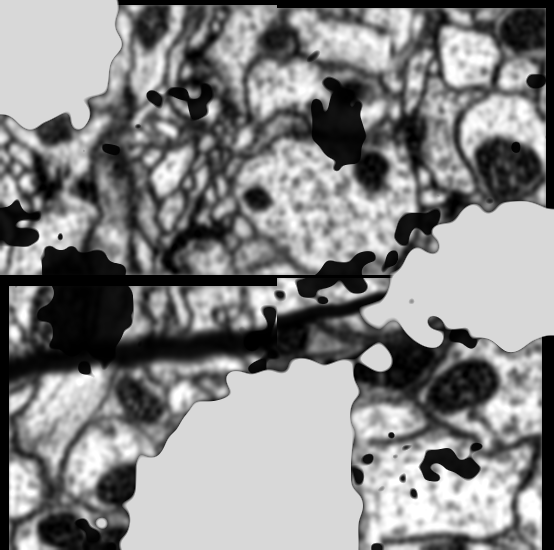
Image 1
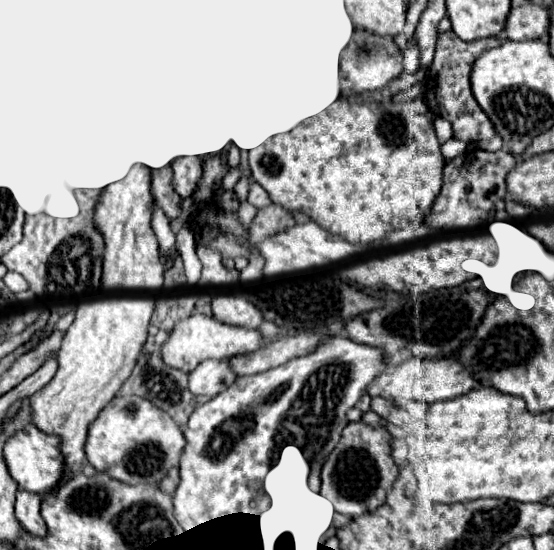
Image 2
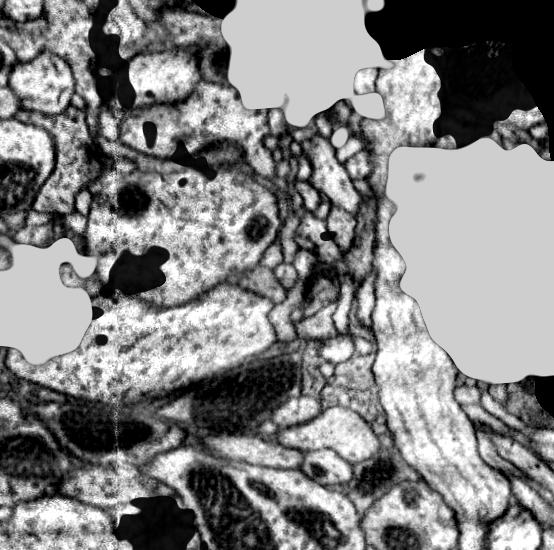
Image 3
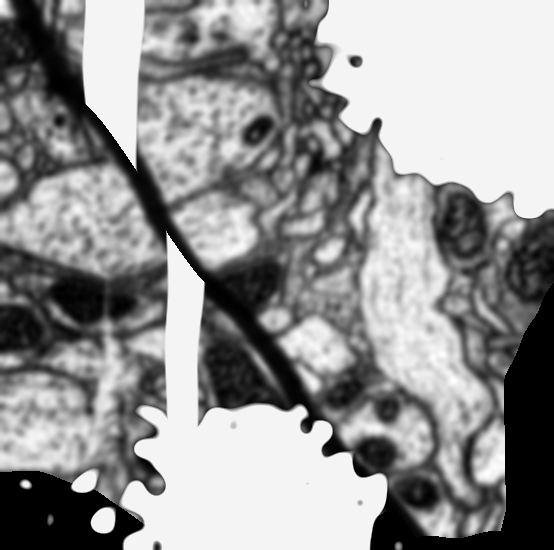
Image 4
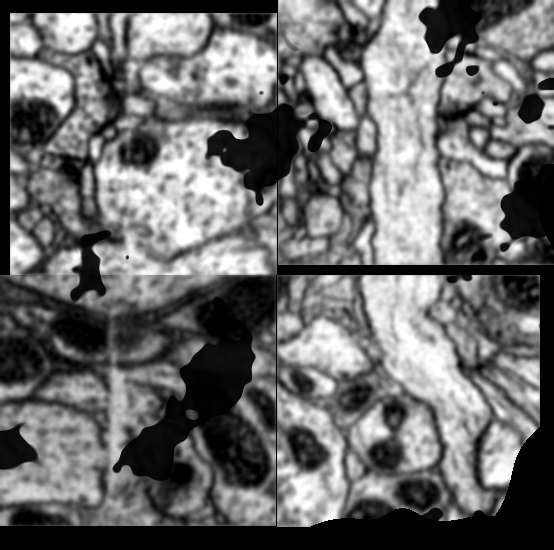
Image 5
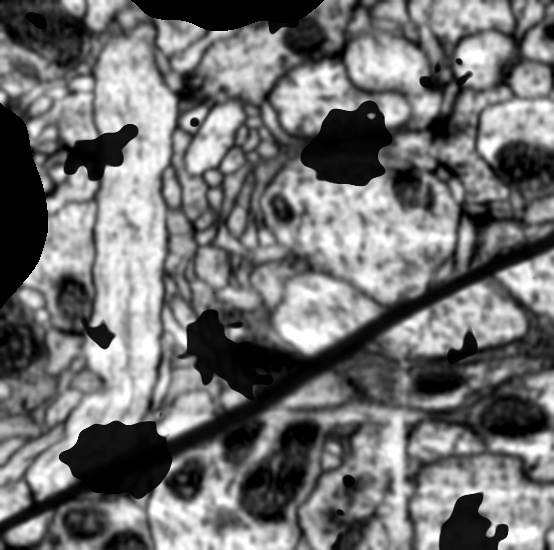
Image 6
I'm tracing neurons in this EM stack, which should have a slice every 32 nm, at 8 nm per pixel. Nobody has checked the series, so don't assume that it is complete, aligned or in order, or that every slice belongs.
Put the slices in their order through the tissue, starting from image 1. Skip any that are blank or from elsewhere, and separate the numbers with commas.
1, 2, 3, 4, 5, 6

